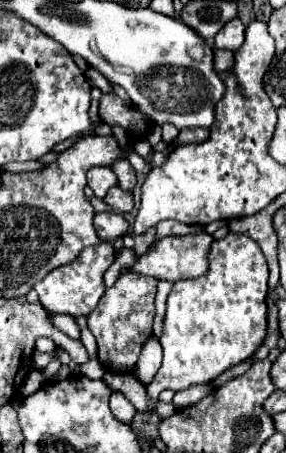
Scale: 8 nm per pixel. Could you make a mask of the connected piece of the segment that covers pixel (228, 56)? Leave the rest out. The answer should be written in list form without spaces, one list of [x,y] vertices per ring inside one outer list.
[[[215,49],[215,69],[219,69],[219,71],[229,71],[231,67],[233,67],[233,53],[231,53],[231,51]]]

